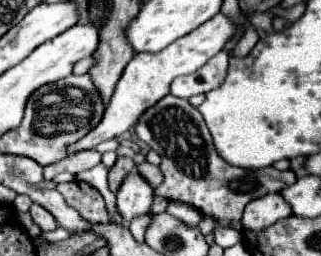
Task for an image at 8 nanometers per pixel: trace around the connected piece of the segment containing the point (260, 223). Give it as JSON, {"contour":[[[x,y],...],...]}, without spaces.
{"contour":[[[273,192],[273,194],[265,194],[265,196],[249,202],[249,206],[245,206],[245,214],[243,214],[241,222],[243,222],[245,230],[255,232],[255,230],[263,230],[291,214],[293,214],[293,210],[285,202],[281,192]]]}

